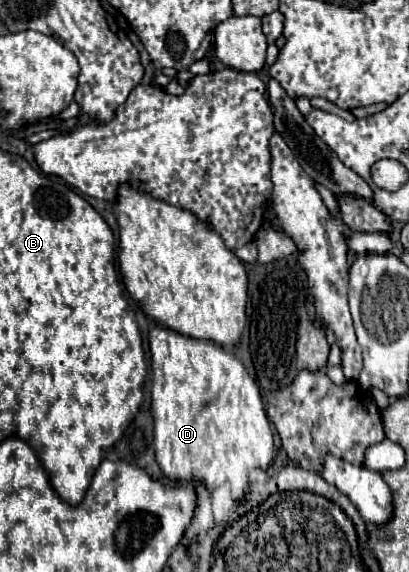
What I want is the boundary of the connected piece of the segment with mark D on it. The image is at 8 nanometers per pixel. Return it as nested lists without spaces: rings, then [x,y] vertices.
[[[153,328],[151,342],[151,366],[153,366],[153,400],[151,414],[155,420],[155,458],[161,472],[171,480],[201,482],[211,492],[223,484],[229,484],[233,500],[241,502],[249,488],[249,470],[267,470],[273,460],[273,432],[265,416],[259,388],[249,378],[243,364],[221,346],[209,340],[195,340],[181,336],[167,328]]]

